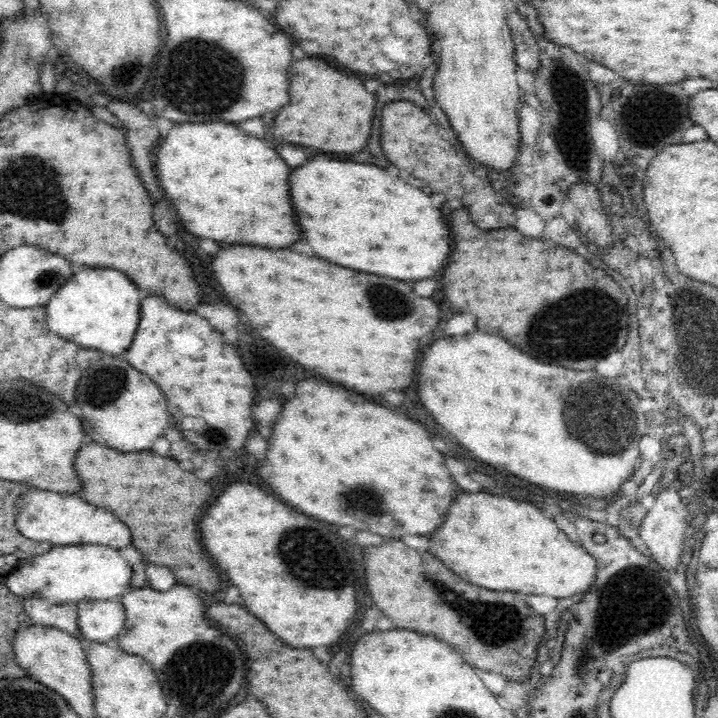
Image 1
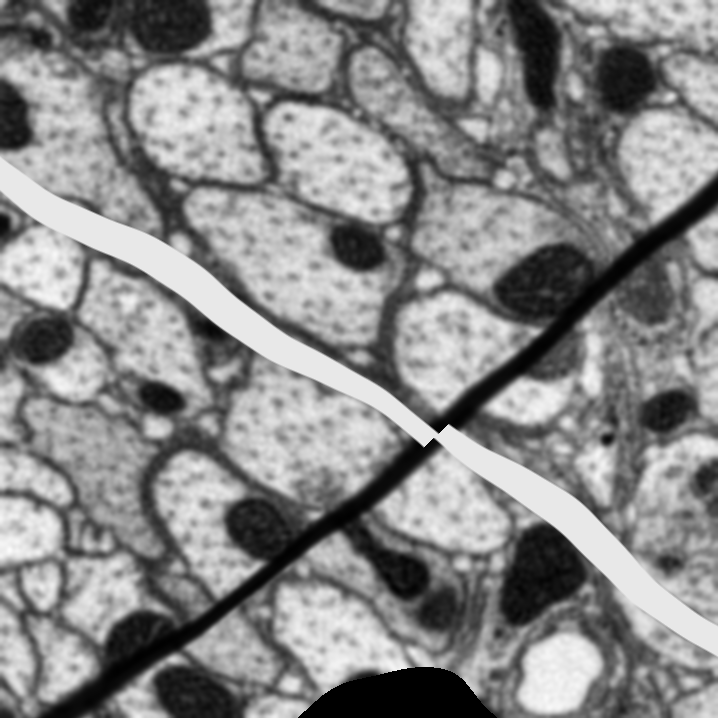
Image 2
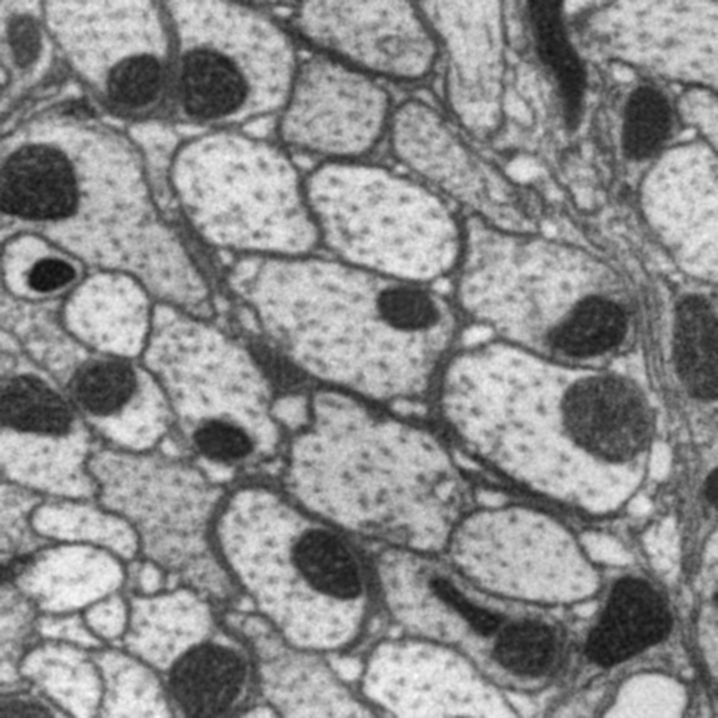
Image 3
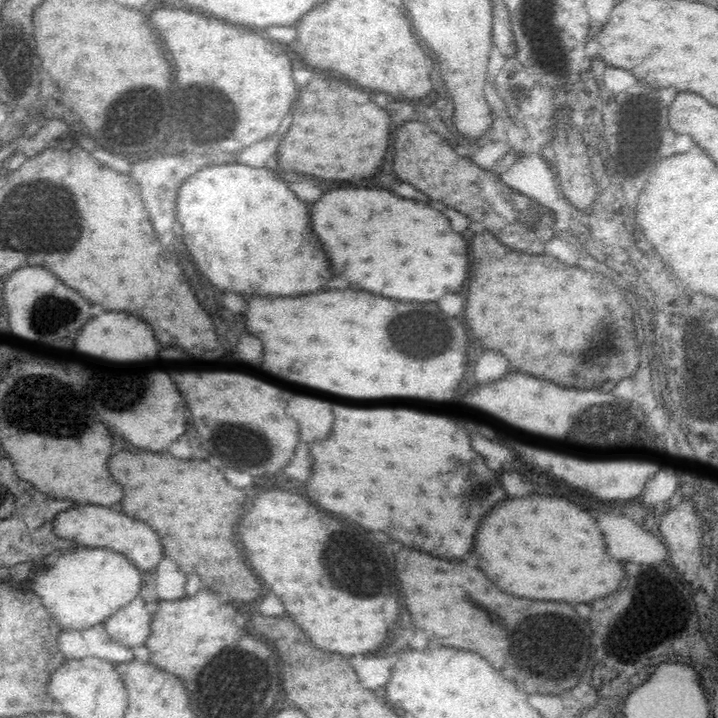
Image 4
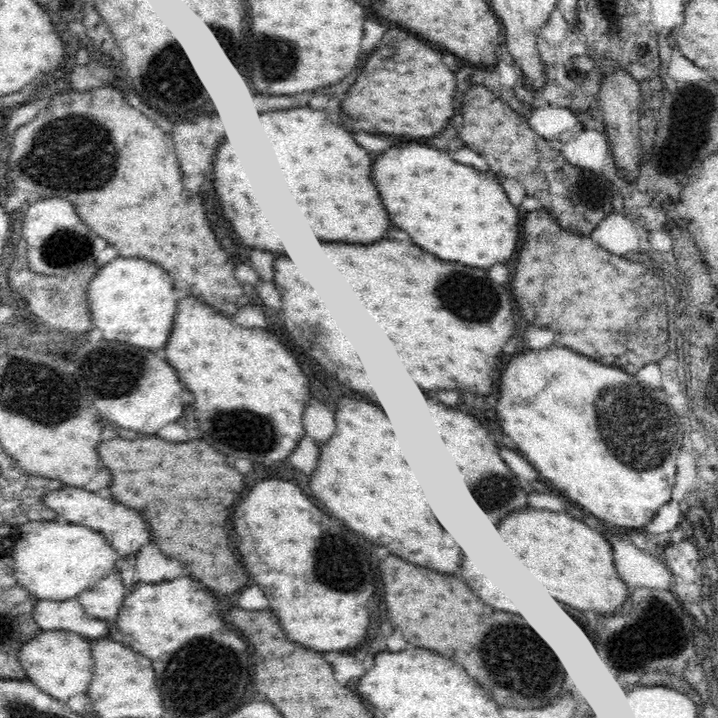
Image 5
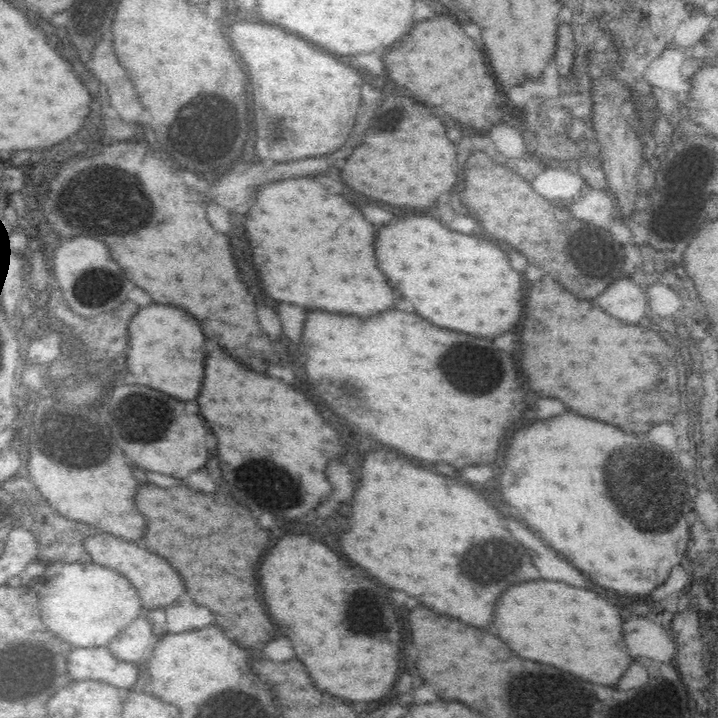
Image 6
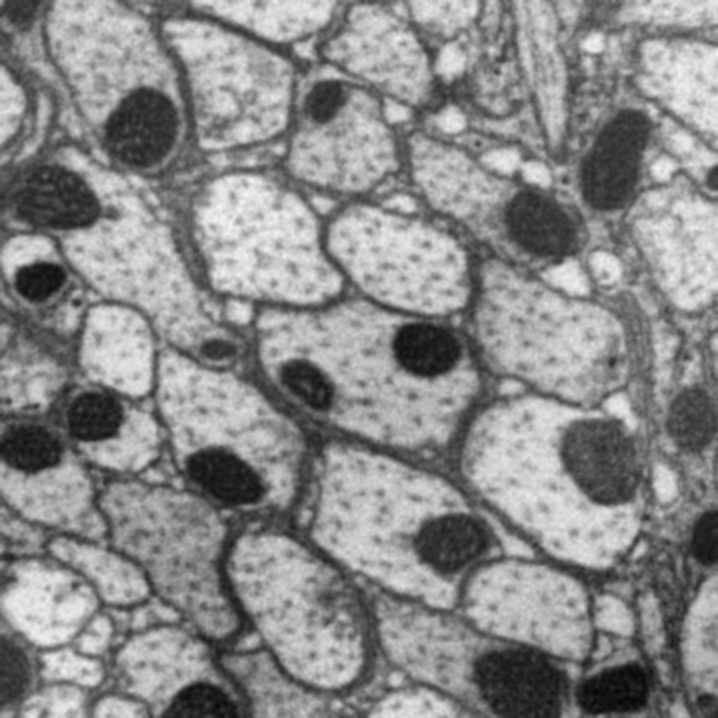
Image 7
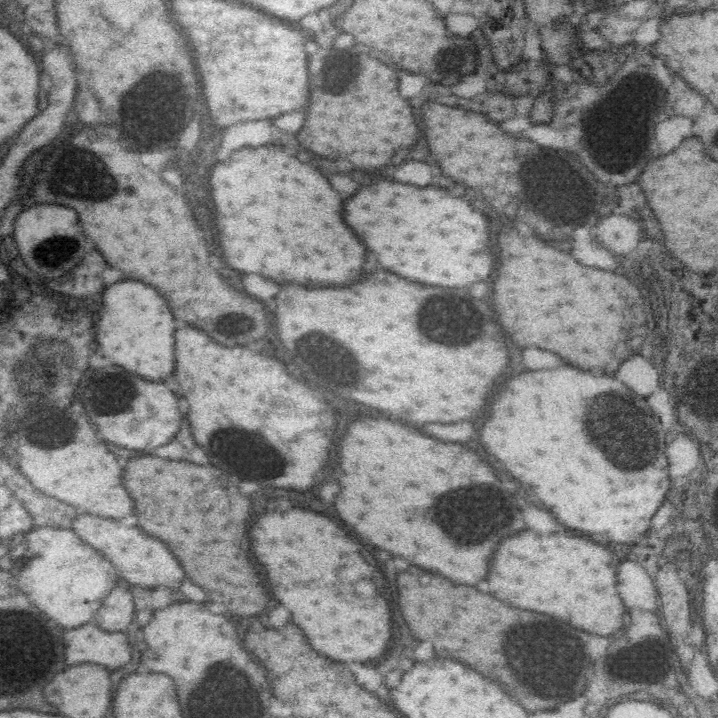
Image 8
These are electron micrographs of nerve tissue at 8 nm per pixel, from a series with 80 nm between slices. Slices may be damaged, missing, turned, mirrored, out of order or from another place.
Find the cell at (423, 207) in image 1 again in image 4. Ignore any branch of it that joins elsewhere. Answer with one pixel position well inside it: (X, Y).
(402, 248)

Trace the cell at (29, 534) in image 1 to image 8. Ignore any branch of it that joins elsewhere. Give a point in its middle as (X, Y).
(143, 561)

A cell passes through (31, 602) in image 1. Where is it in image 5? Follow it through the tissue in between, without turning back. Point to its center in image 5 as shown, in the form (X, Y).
(69, 616)

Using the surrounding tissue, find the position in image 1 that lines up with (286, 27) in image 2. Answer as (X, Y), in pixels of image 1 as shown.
(322, 89)

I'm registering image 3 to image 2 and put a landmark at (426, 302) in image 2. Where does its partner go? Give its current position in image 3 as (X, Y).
(466, 350)

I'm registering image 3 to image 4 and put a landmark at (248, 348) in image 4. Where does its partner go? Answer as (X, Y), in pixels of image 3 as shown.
(246, 311)

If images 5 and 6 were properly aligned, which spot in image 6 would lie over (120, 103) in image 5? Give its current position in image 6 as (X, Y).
(142, 153)

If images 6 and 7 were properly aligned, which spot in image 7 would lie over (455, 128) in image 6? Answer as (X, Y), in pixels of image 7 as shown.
(388, 108)

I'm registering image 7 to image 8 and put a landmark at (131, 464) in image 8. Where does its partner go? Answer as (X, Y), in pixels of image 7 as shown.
(114, 489)

